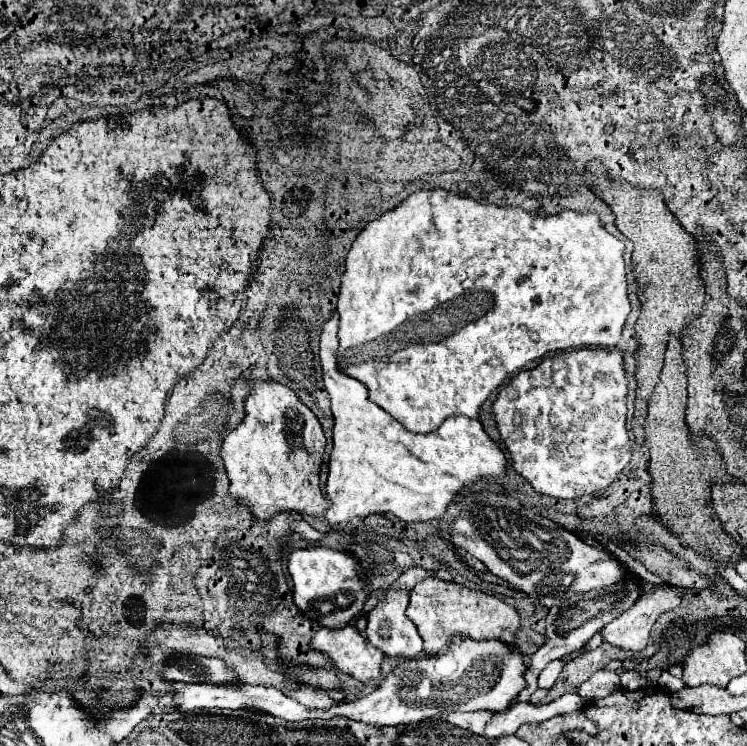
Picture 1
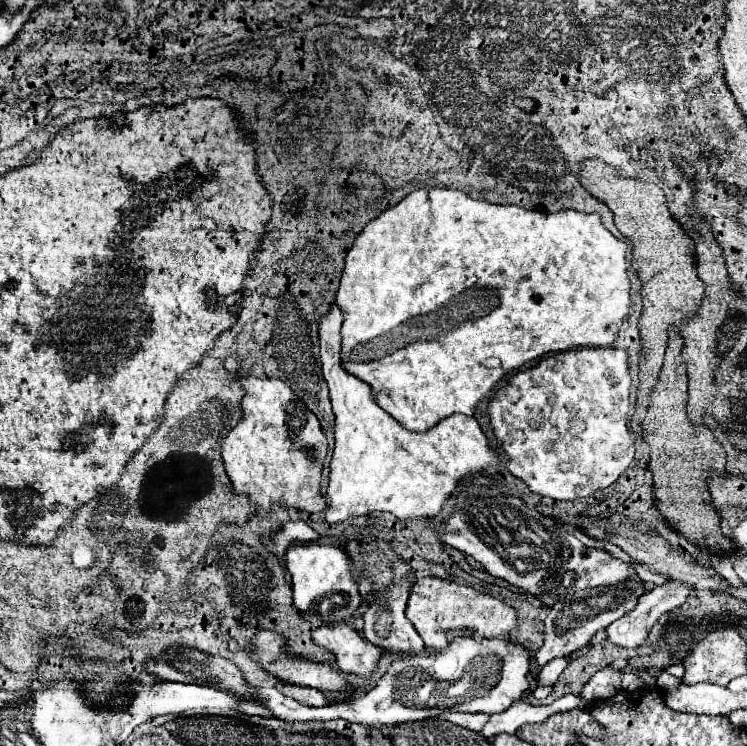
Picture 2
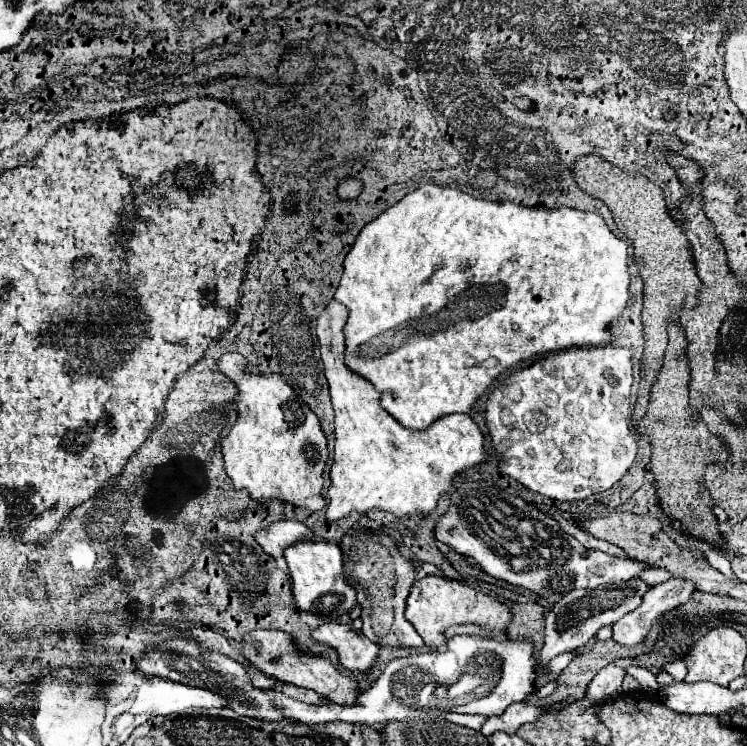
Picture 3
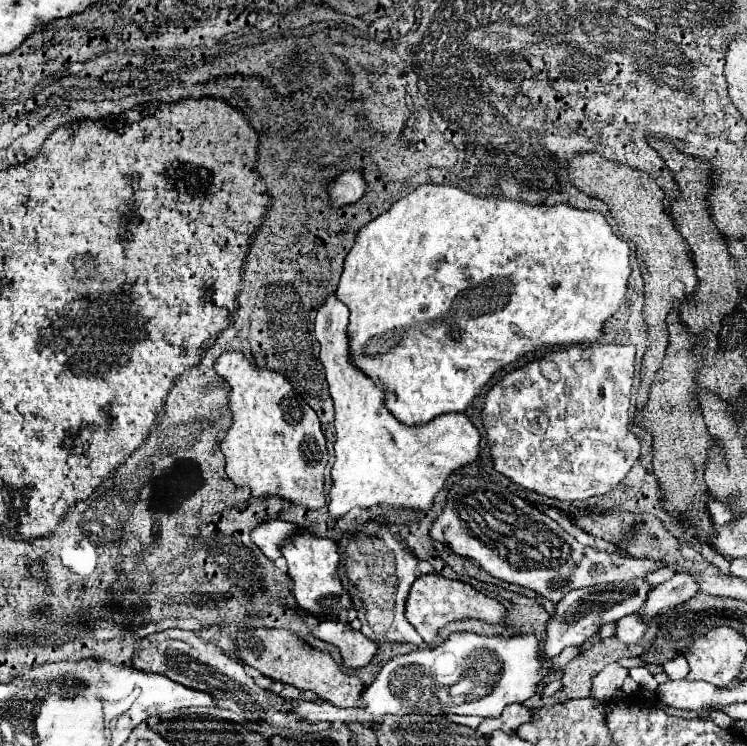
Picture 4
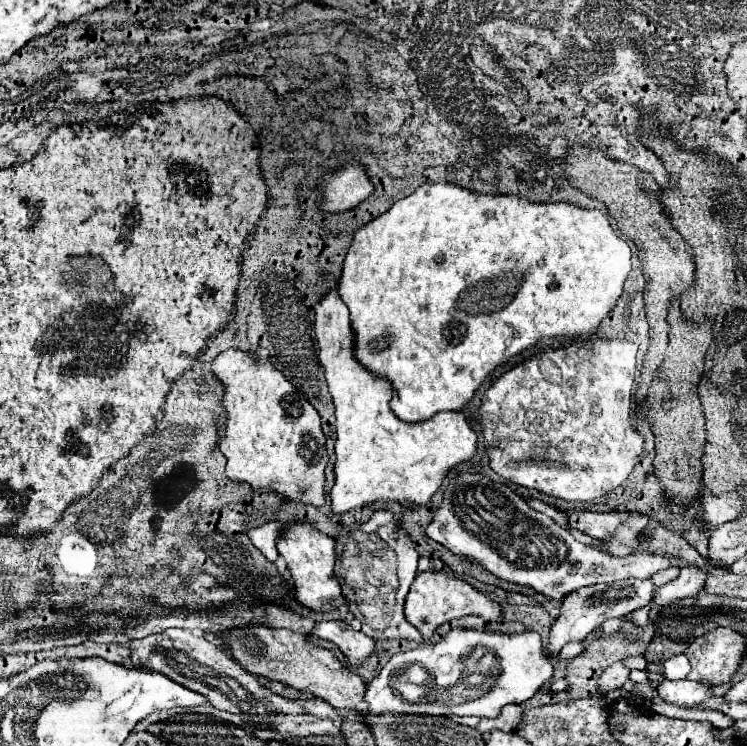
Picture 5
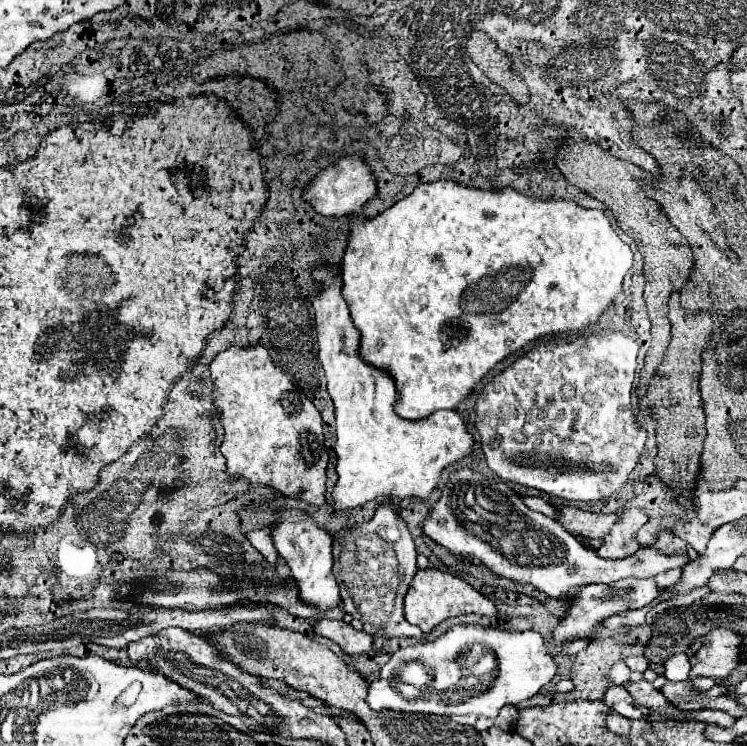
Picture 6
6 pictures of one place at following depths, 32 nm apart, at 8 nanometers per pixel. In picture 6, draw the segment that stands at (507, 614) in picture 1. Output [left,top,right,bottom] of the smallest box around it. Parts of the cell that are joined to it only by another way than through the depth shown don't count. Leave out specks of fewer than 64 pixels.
[404,568,498,636]

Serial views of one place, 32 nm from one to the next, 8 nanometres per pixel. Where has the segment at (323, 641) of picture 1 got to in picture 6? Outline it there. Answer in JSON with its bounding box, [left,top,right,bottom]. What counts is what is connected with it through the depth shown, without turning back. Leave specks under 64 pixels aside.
[314,618,374,658]

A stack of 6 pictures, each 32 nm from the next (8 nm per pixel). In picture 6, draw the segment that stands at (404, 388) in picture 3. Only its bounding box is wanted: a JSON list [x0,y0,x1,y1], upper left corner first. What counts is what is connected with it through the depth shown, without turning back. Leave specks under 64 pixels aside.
[306,156,632,420]

